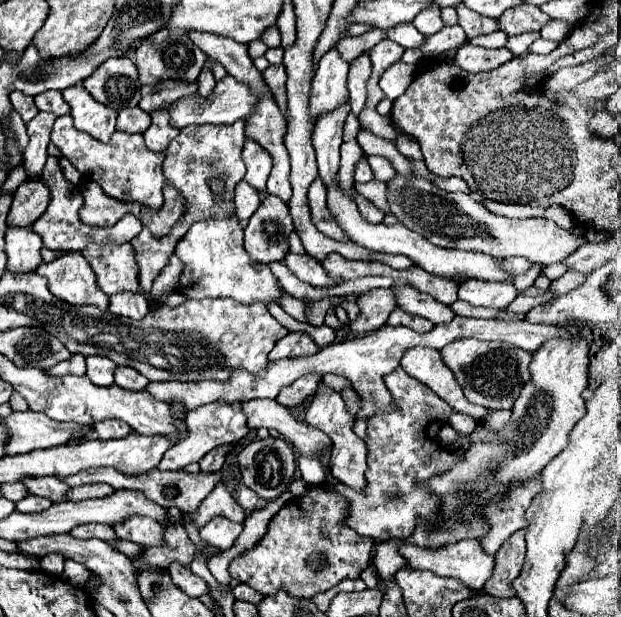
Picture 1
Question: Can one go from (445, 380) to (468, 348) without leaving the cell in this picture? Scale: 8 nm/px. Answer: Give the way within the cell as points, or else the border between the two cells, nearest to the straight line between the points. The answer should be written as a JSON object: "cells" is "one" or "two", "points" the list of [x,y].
{"cells":"two","points":[[443,351],[445,365],[450,367],[451,371],[455,374],[465,397],[471,403],[490,410]]}

